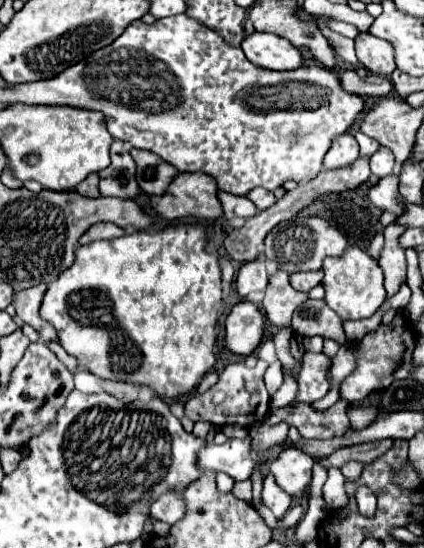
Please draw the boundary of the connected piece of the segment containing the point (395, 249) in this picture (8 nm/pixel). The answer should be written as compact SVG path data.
M390 223L384 229L386 245L380 255L378 265L384 271L388 295L394 295L400 289L400 285L406 281L406 255L404 255L404 247L398 241L404 231L406 231L406 227L398 225L398 223Z

